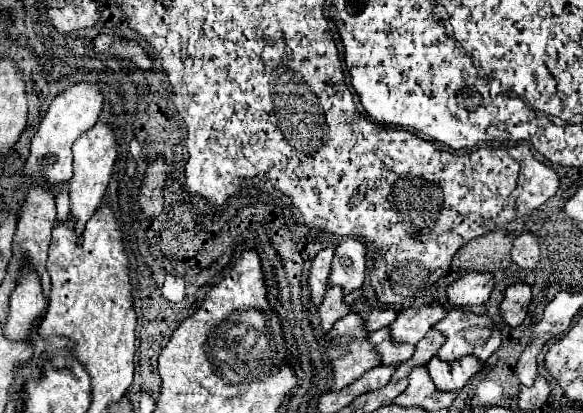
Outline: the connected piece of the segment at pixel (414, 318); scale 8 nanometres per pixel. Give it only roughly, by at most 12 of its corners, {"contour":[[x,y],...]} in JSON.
{"contour":[[443,305],[405,309],[389,325],[415,345],[445,315]]}

